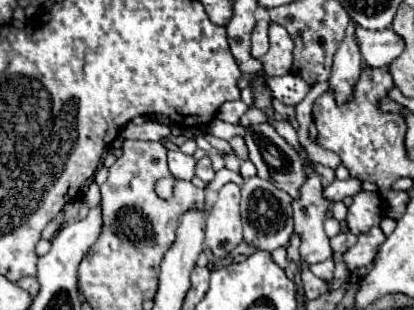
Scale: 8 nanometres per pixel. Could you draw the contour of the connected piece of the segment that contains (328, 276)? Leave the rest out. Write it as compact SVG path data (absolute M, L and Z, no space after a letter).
M331 256L331 258L327 258L327 260L319 262L319 264L313 264L309 270L311 270L317 278L321 278L321 280L325 280L325 282L331 282L331 280L333 280L333 268L335 268L335 258Z

